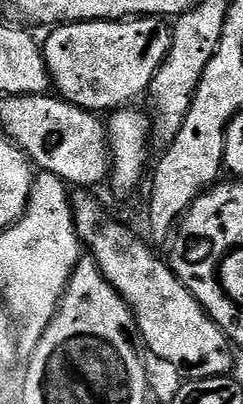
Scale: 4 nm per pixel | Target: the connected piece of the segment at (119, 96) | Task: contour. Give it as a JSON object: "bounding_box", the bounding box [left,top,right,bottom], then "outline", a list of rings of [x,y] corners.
{"bounding_box":[42,17,171,113],"outline":[[[132,17],[130,19],[85,19],[82,23],[64,23],[56,26],[46,40],[42,40],[43,56],[51,75],[51,87],[58,98],[86,111],[110,113],[126,108],[134,99],[142,100],[151,90],[157,69],[171,48],[171,27],[159,17]]]}

